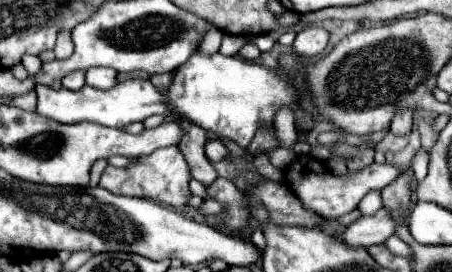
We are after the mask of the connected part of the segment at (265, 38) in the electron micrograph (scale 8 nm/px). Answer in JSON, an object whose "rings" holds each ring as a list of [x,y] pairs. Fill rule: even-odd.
{"rings":[[[260,34],[259,36],[247,36],[247,42],[255,44],[261,52],[269,51],[273,45],[274,40],[269,34]]]}

